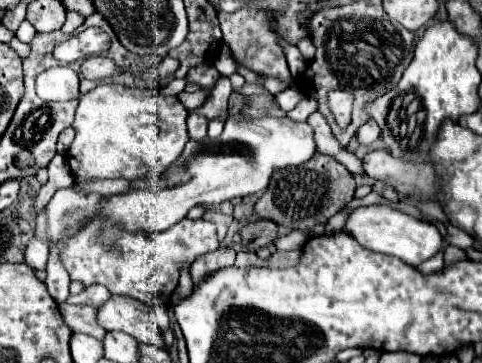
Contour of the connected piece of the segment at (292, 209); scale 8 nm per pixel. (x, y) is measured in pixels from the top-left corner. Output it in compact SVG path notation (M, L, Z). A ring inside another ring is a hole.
M314 154L300 168L310 170L310 172L296 172L294 166L288 170L276 170L272 174L272 182L268 190L256 202L256 212L280 226L308 230L314 224L328 222L328 218L340 212L354 198L356 182L352 174L332 156Z

